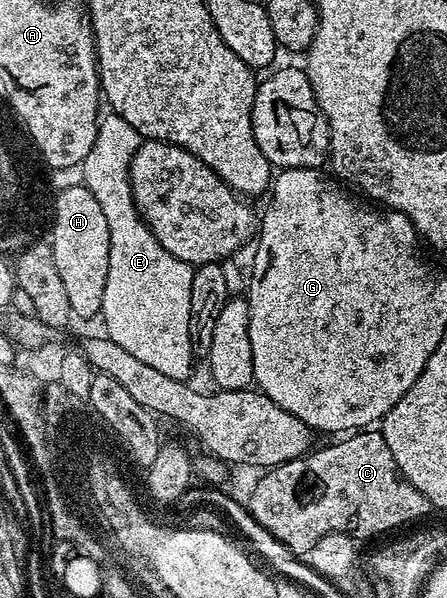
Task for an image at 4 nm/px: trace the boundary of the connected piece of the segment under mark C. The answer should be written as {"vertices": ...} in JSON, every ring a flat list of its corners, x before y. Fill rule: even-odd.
{"vertices":[[360,430,341,440,344,440,341,444,332,444,329,448,317,447,298,460,267,469,265,477,248,500,246,507,252,517,267,532,274,534,274,538,289,553,304,554,300,552,310,551,327,532,340,532,336,534,347,534,349,537,376,536,379,532,388,532,407,520,416,520,430,512,428,499,400,475,400,467,394,462,394,454,390,454,390,446,386,446,383,431]]}

